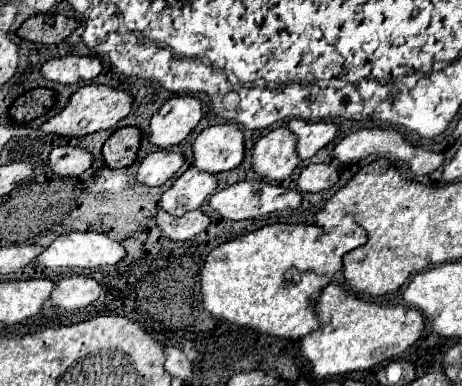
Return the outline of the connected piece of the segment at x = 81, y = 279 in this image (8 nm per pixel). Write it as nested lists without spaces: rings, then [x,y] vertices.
[[[69,276],[57,282],[51,302],[63,310],[79,310],[101,296],[101,286],[87,276]]]

